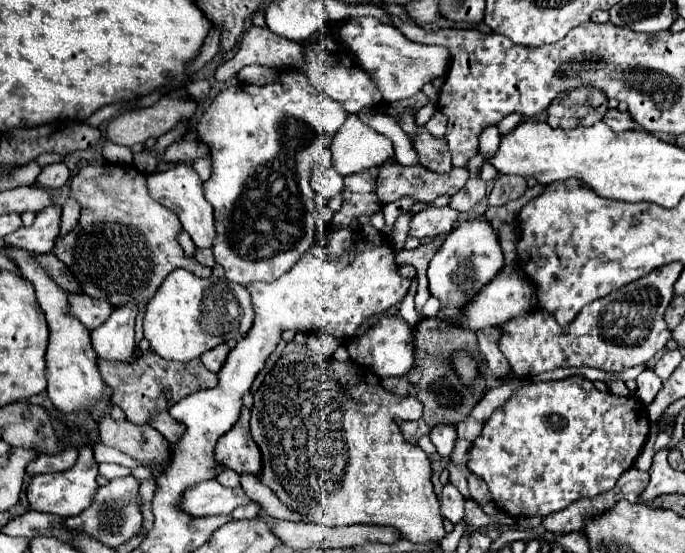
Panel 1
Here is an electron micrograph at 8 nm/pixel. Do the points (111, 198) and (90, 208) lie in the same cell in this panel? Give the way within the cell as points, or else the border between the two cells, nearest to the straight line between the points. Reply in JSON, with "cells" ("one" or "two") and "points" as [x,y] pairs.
{"cells":"one","points":[[101,204]]}

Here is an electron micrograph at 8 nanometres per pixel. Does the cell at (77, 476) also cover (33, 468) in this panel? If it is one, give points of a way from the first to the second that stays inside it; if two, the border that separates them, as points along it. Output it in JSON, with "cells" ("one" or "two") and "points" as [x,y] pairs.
{"cells":"two","points":[[33,475],[64,472],[65,470],[69,470],[69,468],[72,468],[75,465],[75,462],[77,462],[78,449]]}

